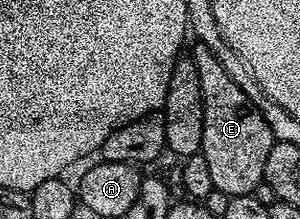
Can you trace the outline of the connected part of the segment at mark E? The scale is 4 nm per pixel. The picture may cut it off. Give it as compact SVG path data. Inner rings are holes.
M196 43L194 47L195 49L189 52L189 58L197 66L197 78L201 78L201 98L203 99L201 154L205 162L209 162L209 175L213 178L213 186L221 190L228 198L250 196L254 193L257 182L264 179L265 162L269 157L270 148L276 142L275 135L269 130L269 122L265 122L261 110L257 110L257 106L245 94L245 90L241 90L241 86L237 86L237 82L229 78L229 70L221 66L217 54L213 54L213 50L209 50L209 46L204 44Z

